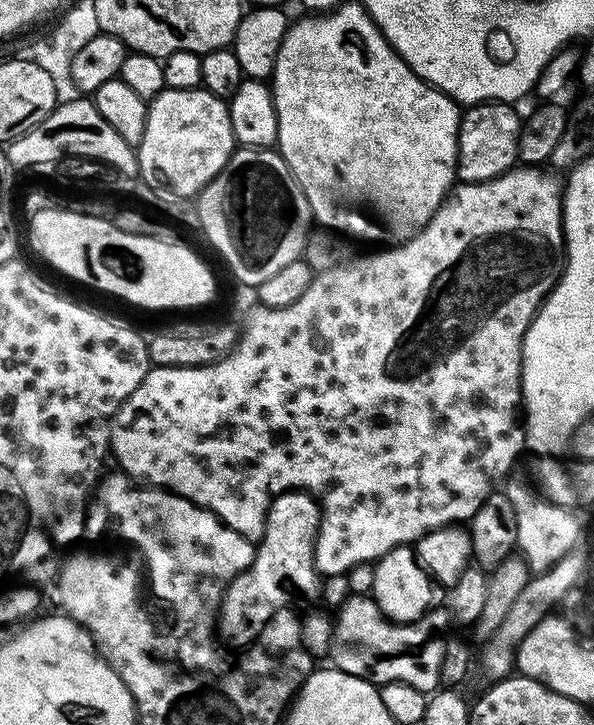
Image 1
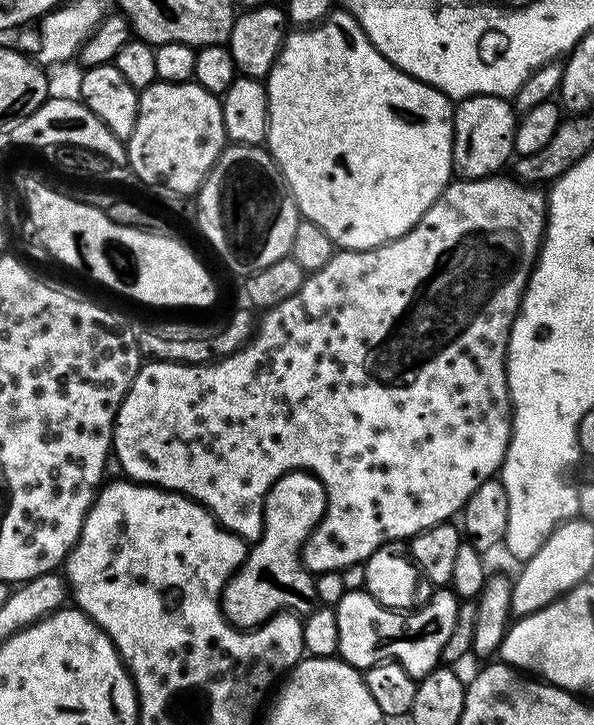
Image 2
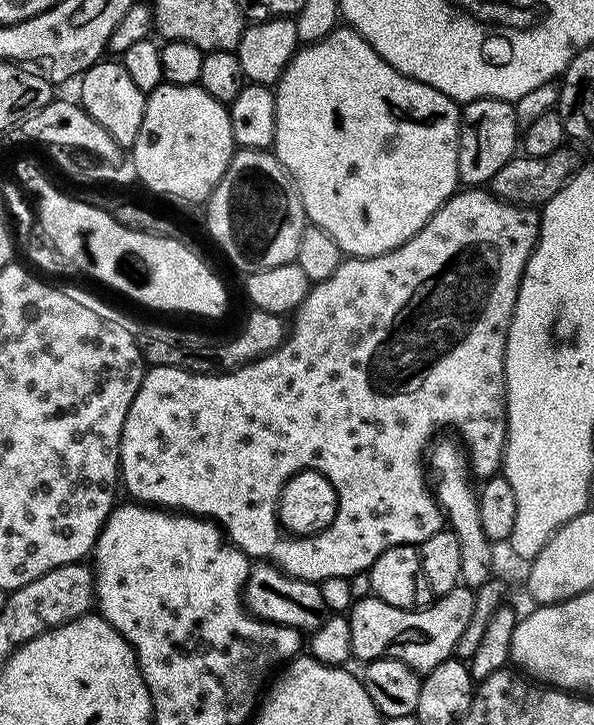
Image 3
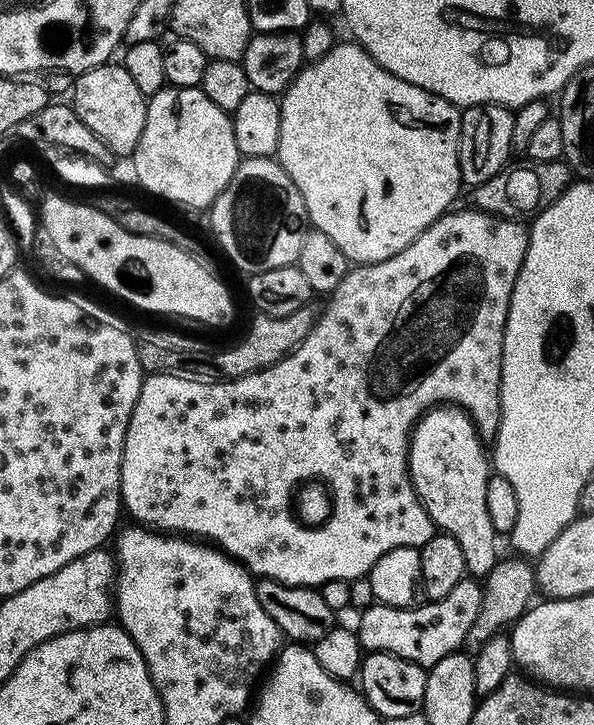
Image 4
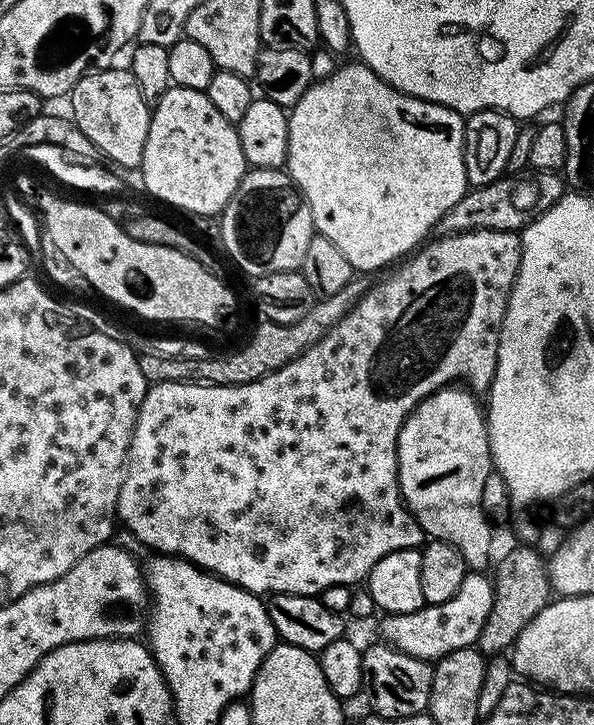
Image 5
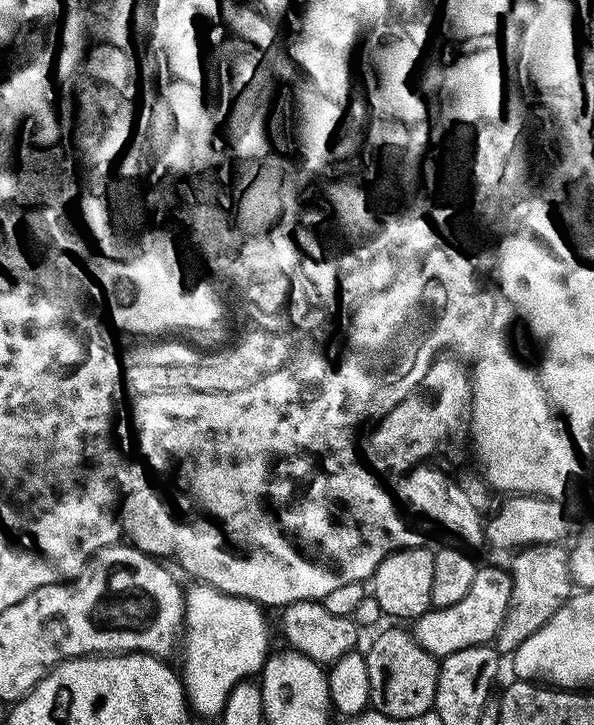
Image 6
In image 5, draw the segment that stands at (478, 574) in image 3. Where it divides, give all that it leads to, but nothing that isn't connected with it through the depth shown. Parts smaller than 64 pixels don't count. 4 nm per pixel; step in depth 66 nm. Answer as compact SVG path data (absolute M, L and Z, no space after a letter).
M449 386L440 388L434 395L428 396L420 403L412 412L404 419L402 430L398 434L398 446L396 453L398 454L398 482L400 483L400 493L404 496L404 502L408 506L408 511L415 516L416 521L420 523L420 527L425 530L432 528L431 535L435 539L449 543L450 546L457 548L465 559L467 567L472 570L484 570L489 566L488 559L492 556L492 528L493 521L489 517L489 511L485 507L484 491L486 490L486 478L489 478L494 465L492 462L492 451L490 450L490 442L488 441L488 421L486 419L486 408L483 403L478 401L477 393L469 390L464 386Z

